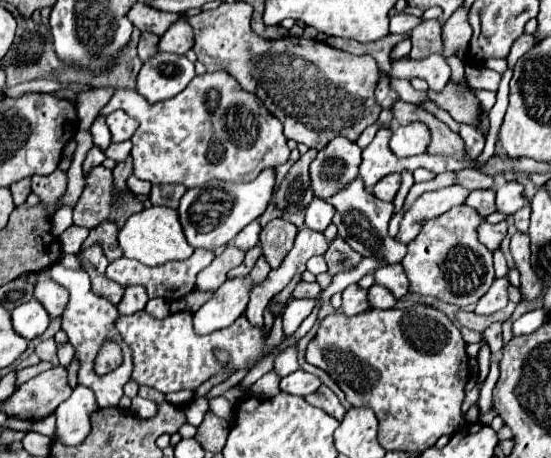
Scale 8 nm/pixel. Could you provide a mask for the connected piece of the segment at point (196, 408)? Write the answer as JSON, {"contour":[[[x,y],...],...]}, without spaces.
{"contour":[[[205,396],[195,398],[195,400],[191,402],[191,406],[185,406],[183,410],[185,410],[185,414],[187,414],[187,422],[193,424],[193,426],[199,426],[199,422],[203,420],[203,416],[205,416],[205,412],[207,412],[207,400],[205,400]]]}

